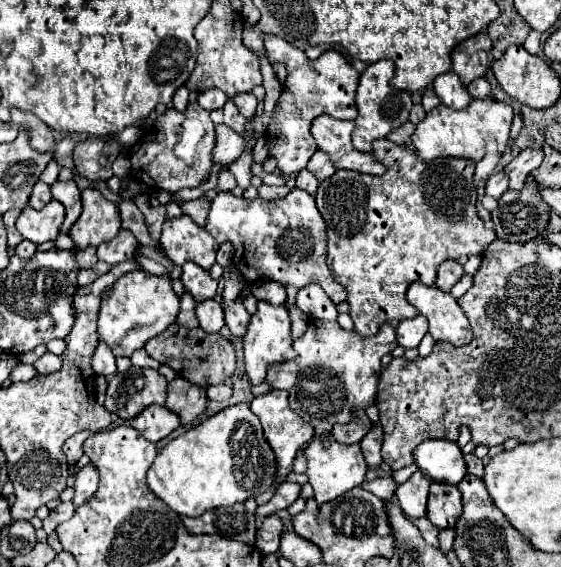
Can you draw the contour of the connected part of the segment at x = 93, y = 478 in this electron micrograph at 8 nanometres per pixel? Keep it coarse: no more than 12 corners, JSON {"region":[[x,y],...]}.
{"region":[[91,463],[77,473],[73,505],[95,495],[99,473]]}

